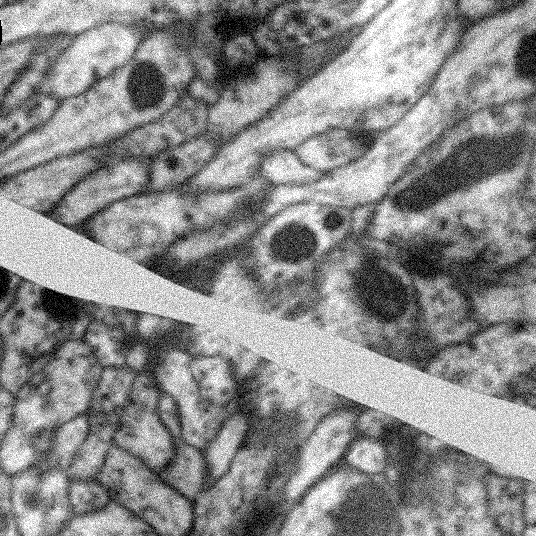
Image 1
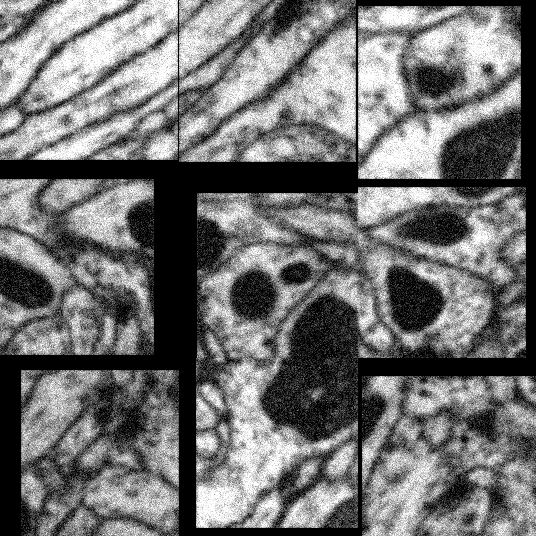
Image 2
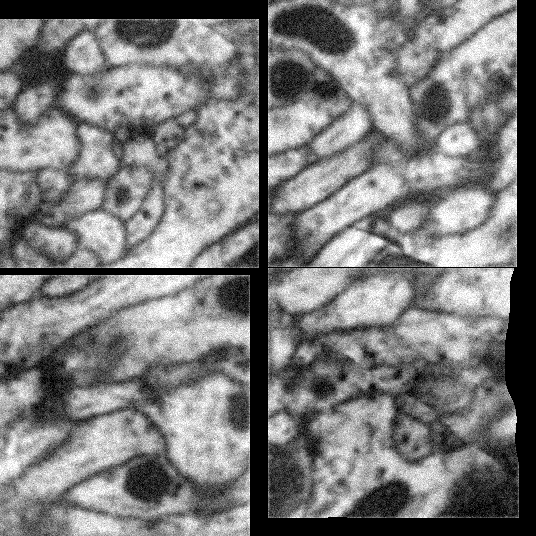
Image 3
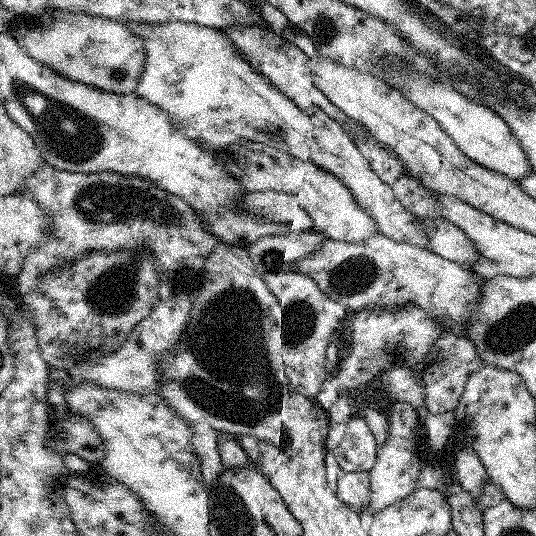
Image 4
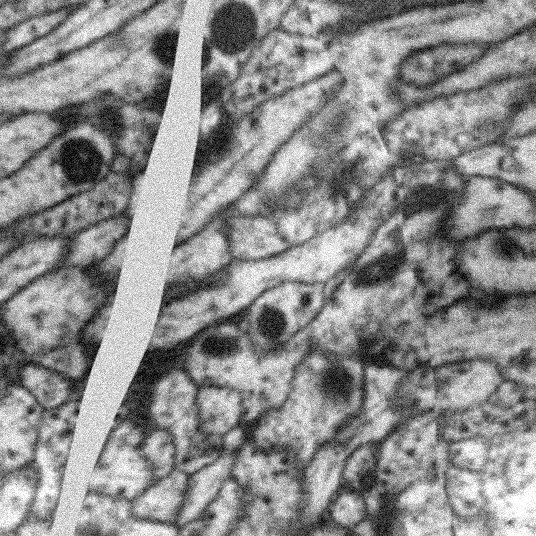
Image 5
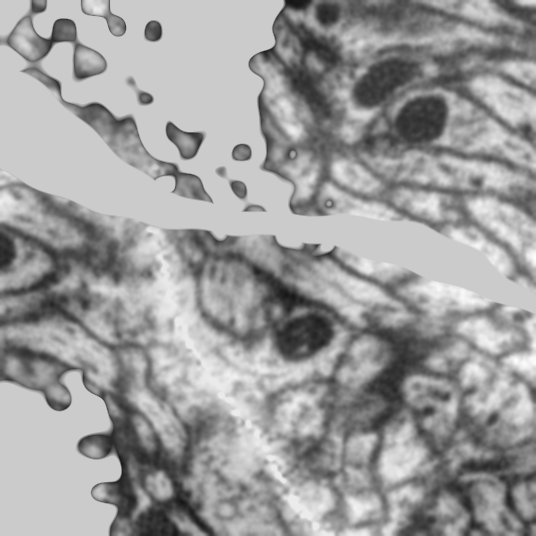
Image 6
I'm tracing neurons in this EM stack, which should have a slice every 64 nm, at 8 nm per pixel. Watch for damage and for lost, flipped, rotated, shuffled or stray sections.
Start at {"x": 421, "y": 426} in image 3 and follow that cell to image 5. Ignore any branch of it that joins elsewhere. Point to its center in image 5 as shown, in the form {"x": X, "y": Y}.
{"x": 464, "y": 494}

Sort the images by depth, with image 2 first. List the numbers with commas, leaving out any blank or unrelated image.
2, 4, 1, 5, 6, 3

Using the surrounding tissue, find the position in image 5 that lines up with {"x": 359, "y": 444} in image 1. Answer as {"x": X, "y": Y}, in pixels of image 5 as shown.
{"x": 339, "y": 496}

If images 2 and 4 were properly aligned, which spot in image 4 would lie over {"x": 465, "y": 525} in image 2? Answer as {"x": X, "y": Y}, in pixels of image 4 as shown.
{"x": 92, "y": 516}

